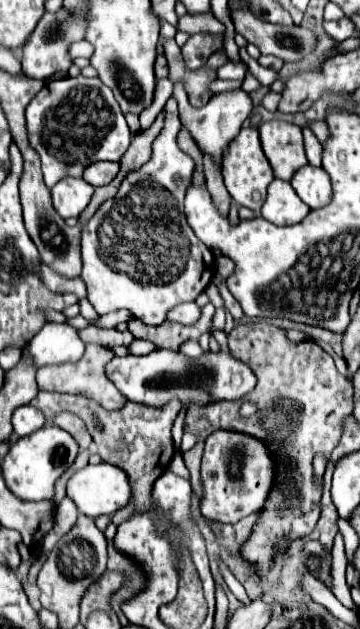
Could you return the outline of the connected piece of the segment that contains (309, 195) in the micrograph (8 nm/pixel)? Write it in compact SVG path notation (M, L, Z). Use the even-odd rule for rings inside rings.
M303 165L291 179L295 193L311 207L325 207L331 199L331 179L323 167Z

